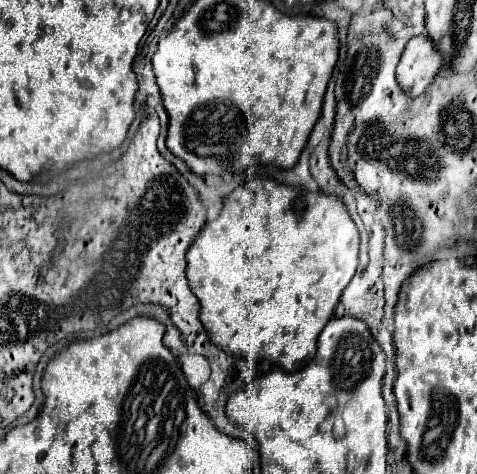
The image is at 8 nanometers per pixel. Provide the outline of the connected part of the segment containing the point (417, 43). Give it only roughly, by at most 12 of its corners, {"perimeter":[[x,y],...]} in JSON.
{"perimeter":[[427,36],[405,46],[397,82],[419,96],[443,68]]}

